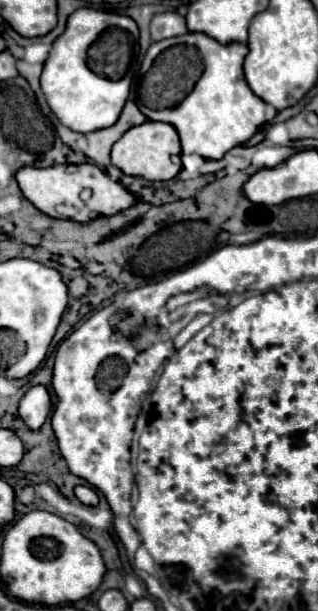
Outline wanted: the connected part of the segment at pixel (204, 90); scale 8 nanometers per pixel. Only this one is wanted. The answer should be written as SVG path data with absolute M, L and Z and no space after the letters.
M188 32L188 34L169 38L169 47L176 44L196 47L204 60L204 72L196 83L192 96L187 96L178 107L174 108L150 110L139 104L139 109L148 120L166 122L174 126L178 130L184 154L200 154L202 158L218 160L234 146L250 140L266 124L268 104L250 90L242 70L242 62L244 56L248 54L248 46L240 42L220 44L218 40L202 32L196 34Z

